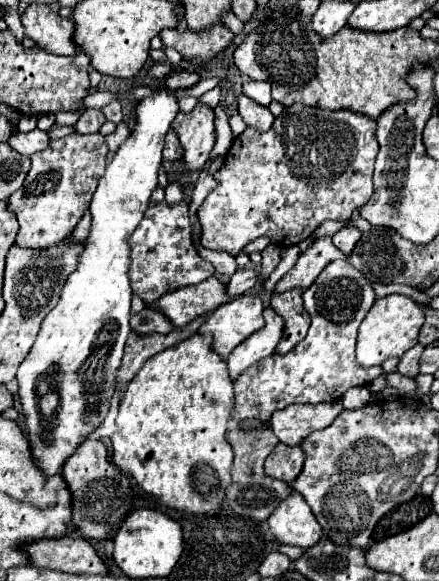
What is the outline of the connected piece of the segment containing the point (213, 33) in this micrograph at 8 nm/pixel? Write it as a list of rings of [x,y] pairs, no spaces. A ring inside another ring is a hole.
[[[217,22],[211,26],[211,30],[205,32],[179,32],[177,28],[165,28],[161,30],[159,38],[165,46],[175,48],[181,56],[209,60],[233,40],[233,32],[223,22]]]

